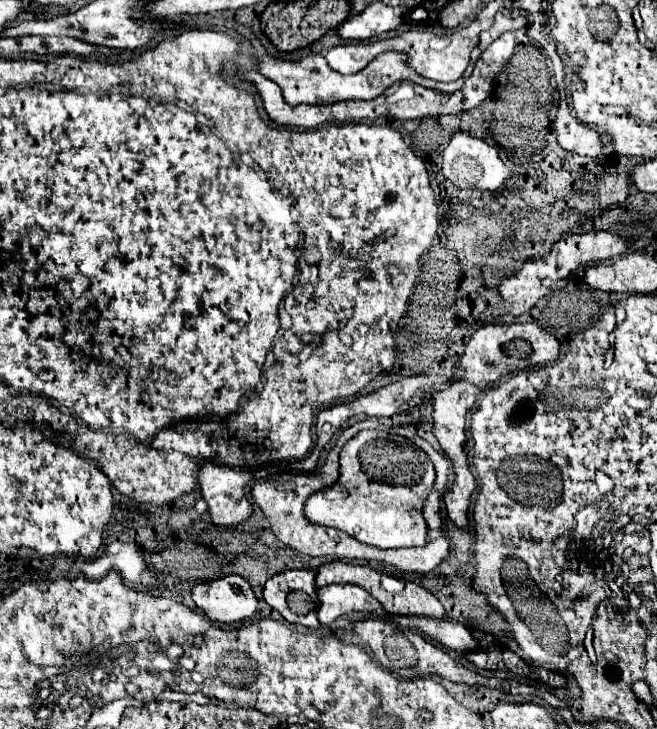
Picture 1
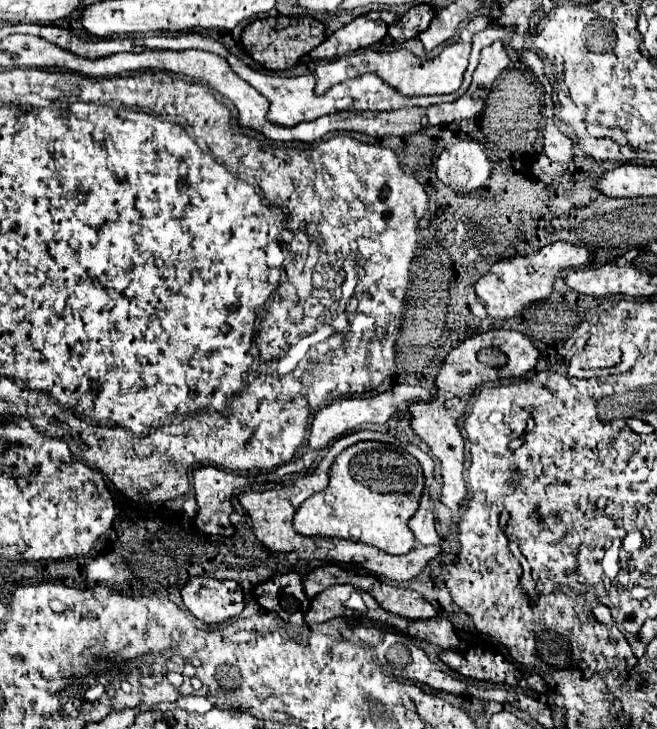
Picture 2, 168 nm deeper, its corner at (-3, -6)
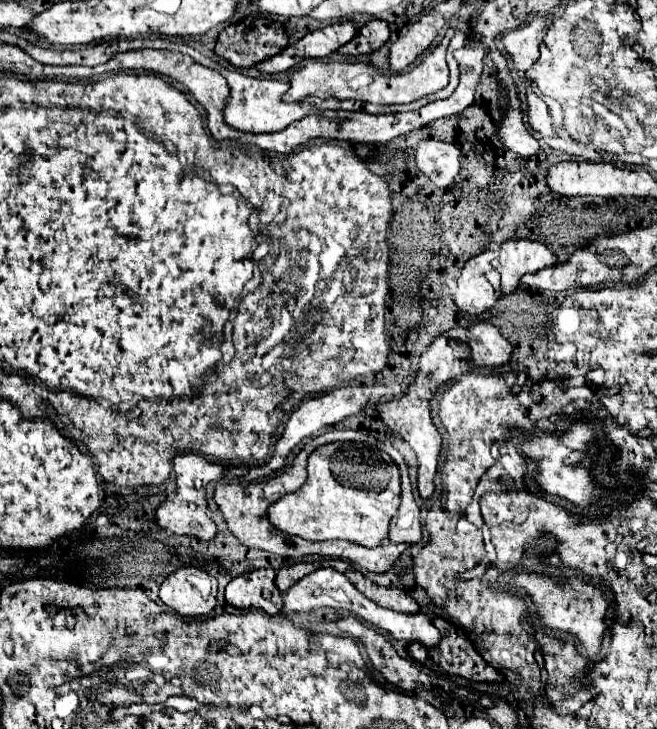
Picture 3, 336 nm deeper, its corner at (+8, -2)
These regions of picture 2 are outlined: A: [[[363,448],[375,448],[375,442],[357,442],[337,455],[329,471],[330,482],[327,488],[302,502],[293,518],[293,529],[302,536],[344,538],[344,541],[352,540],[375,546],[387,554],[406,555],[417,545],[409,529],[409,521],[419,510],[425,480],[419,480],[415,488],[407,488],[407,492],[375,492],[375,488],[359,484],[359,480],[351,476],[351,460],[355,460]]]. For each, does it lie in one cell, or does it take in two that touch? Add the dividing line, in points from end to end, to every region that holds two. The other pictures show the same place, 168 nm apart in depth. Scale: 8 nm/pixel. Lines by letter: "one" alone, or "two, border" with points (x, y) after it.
A: one

